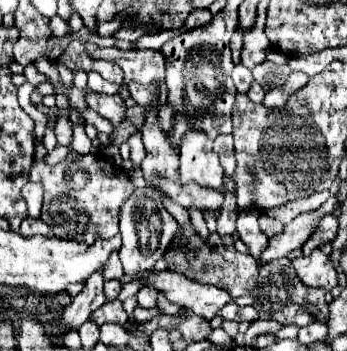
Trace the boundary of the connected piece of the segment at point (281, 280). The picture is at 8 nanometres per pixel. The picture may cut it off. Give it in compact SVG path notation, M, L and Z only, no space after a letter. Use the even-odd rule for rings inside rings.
M285 257L281 261L275 263L267 263L259 269L259 277L257 277L257 287L253 289L253 307L259 313L259 319L273 319L281 325L297 325L297 327L305 327L313 321L321 321L325 323L329 317L329 309L327 309L327 301L325 301L325 289L311 289L307 285L303 285L299 281L299 277L295 275L295 269L291 265L291 261Z

